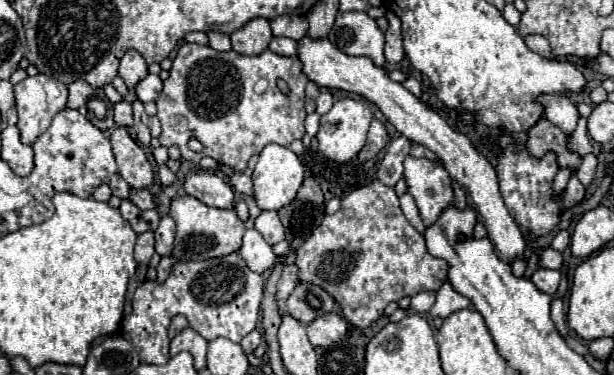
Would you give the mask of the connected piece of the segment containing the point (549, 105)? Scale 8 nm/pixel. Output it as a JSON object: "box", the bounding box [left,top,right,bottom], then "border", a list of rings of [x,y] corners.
{"box":[537,92,579,134],"border":[[[555,92],[555,94],[541,94],[537,102],[543,106],[543,118],[547,118],[563,132],[573,134],[573,130],[577,128],[579,112],[577,112],[577,106],[571,102],[571,98]]]}

